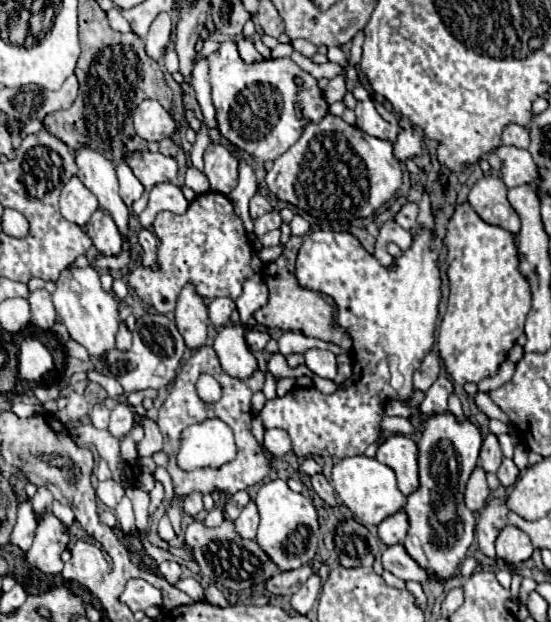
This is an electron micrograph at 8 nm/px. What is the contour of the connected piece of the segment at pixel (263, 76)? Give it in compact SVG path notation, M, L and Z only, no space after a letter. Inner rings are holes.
M224 43L220 51L216 51L214 55L208 57L210 63L210 85L212 85L212 101L216 107L216 119L218 119L218 127L220 133L238 149L250 153L254 159L258 161L268 161L268 159L276 159L280 157L284 151L288 151L288 147L292 147L296 143L296 139L300 137L302 125L304 121L318 121L328 113L328 103L324 101L324 95L318 87L318 81L306 73L304 69L300 69L290 57L282 57L282 59L264 59L260 63L244 63L238 55L238 51ZM294 77L302 77L304 85L302 89L294 83ZM296 103L302 103L302 119L296 117Z

